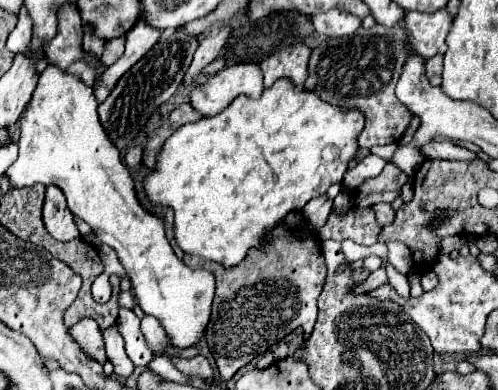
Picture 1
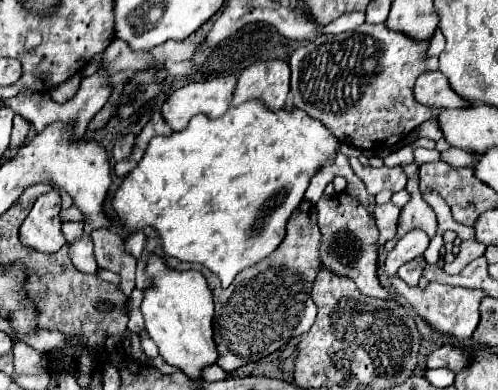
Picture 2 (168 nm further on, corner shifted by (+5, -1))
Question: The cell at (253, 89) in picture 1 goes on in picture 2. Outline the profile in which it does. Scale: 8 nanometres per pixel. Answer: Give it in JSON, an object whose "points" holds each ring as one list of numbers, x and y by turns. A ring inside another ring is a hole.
{"points":[[223,75,223,77,215,77,209,81,201,81,201,83,189,83,177,91,173,91,167,101,161,107,161,115,167,121,167,125,173,131,183,131,187,127,187,123,191,121,193,115,207,115,209,119,217,119,227,111,227,101,231,99,231,89,235,89,235,77,233,75]]}

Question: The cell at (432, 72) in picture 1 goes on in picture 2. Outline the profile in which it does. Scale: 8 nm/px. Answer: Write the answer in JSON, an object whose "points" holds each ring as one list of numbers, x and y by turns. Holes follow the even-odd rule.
{"points":[[441,71,419,75,413,87,413,97,417,103,429,109,463,109,471,105,451,89,447,77]]}

